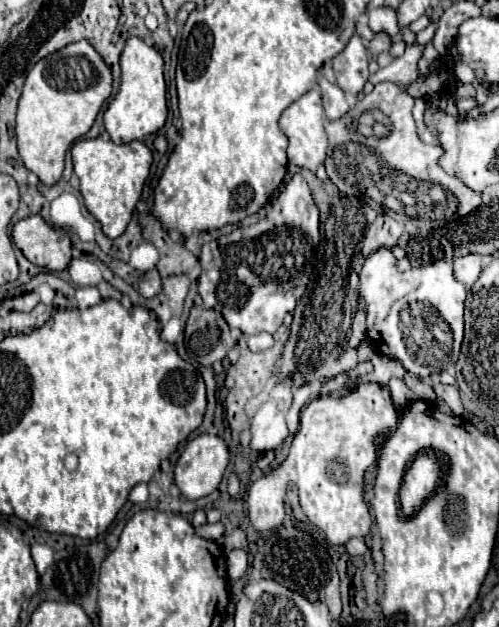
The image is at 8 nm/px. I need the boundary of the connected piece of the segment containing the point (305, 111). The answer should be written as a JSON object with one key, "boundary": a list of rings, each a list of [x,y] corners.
{"boundary":[[[317,89],[307,91],[303,97],[299,97],[295,103],[291,103],[281,119],[279,119],[279,127],[281,131],[287,135],[289,139],[289,147],[287,147],[287,159],[293,165],[311,169],[313,173],[317,171],[317,165],[325,161],[327,157],[327,135],[325,135],[325,113],[323,113],[323,103],[321,103],[321,95]]]}

